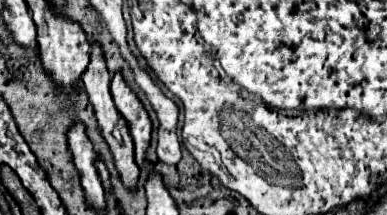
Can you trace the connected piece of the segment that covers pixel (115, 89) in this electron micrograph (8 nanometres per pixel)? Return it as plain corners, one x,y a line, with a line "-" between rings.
114,74
114,78
112,78
112,98
114,98
114,104
116,104
118,112
126,120
132,138
134,138
136,164
142,166
148,144
150,144
152,122
150,122
144,106
140,104
140,100
132,94
132,90
126,86
126,82
122,80
120,74

